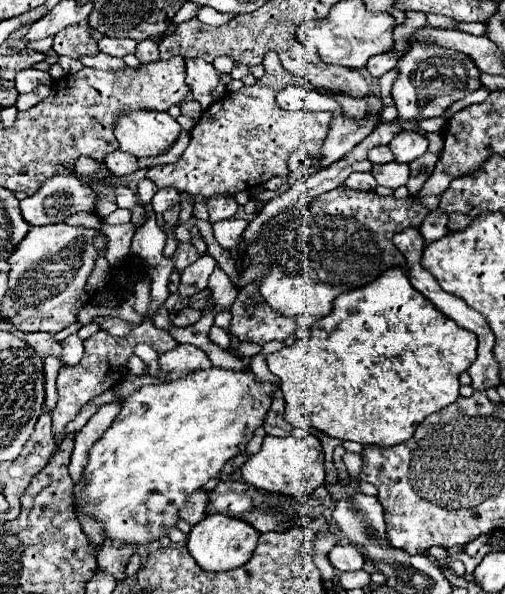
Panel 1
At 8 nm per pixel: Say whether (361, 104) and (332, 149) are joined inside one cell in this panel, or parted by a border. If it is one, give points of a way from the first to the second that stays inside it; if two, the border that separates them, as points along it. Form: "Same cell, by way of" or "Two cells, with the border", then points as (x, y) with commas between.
Two cells, with the border (335, 101), (341, 107), (341, 114), (343, 115), (343, 118), (350, 118), (351, 120), (362, 122), (365, 118), (368, 117)

